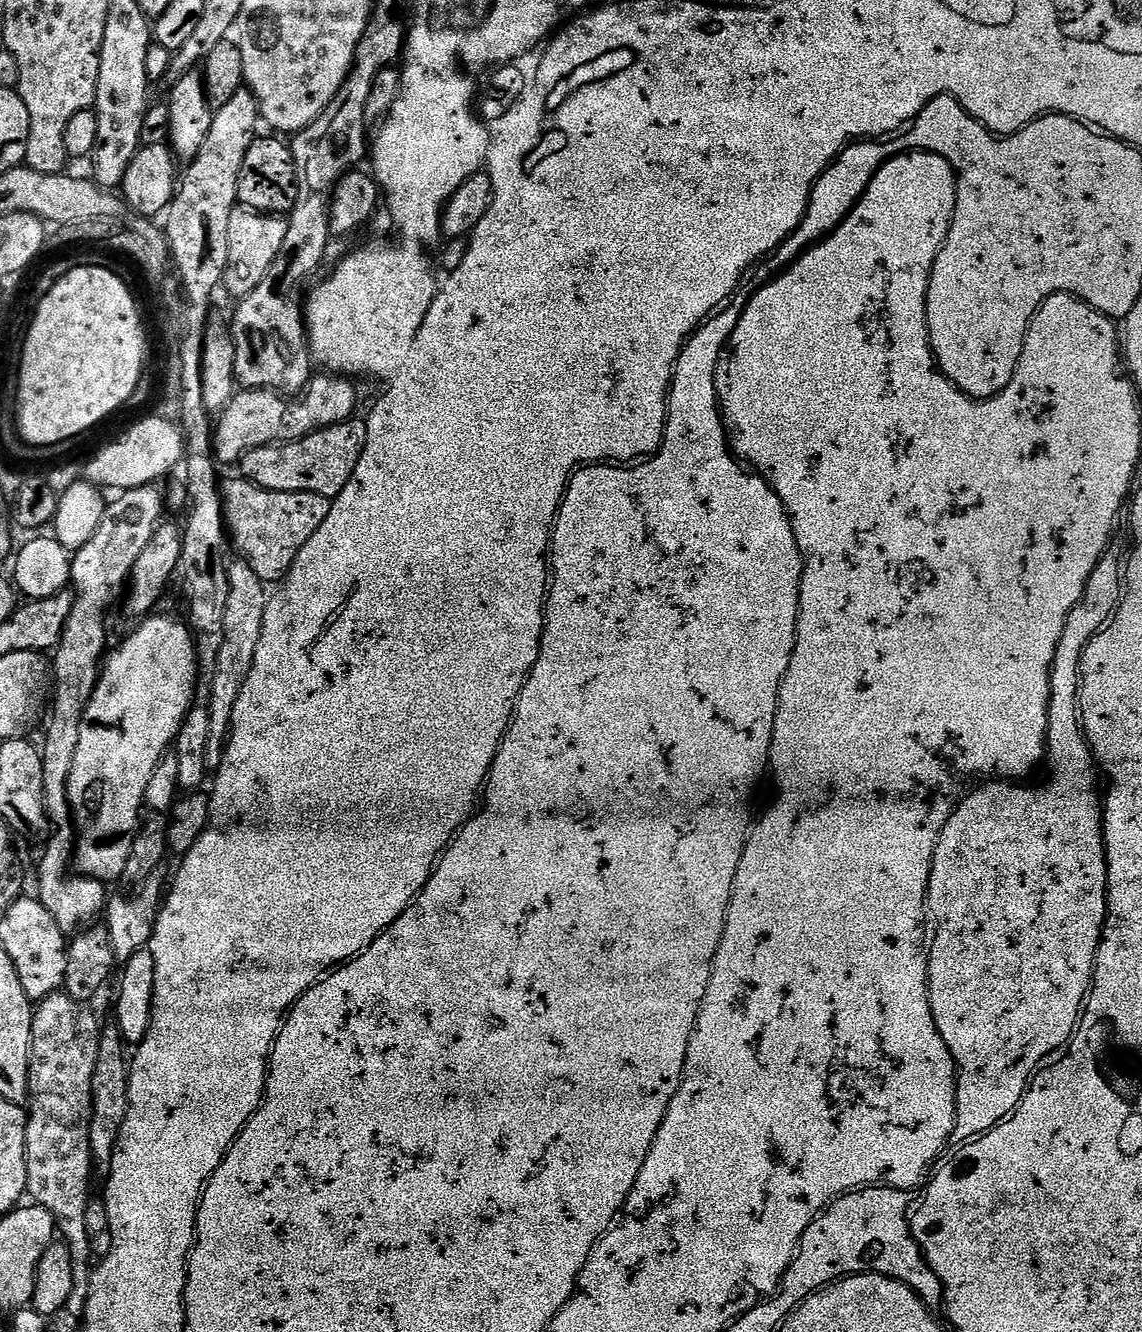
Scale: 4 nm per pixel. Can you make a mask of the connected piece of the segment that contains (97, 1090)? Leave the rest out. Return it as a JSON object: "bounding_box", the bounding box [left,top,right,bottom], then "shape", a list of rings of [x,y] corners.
{"bounding_box":[90,1025,129,1176],"shape":[[[105,1025],[100,1033],[98,1062],[95,1063],[94,1079],[91,1083],[92,1110],[90,1122],[90,1146],[97,1173],[106,1176],[111,1171],[113,1151],[118,1134],[129,1113],[129,1067],[125,1043],[118,1027]]]}

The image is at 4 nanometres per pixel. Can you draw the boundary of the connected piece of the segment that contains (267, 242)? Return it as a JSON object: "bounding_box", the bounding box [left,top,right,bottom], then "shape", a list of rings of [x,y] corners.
{"bounding_box":[223,206,288,302],"shape":[[[238,206],[230,214],[230,227],[226,233],[226,274],[224,275],[223,291],[233,296],[233,301],[239,302],[246,298],[266,278],[270,266],[274,266],[274,258],[278,258],[278,250],[282,250],[282,242],[286,239],[288,221],[280,214],[265,214],[254,212],[251,208]]]}

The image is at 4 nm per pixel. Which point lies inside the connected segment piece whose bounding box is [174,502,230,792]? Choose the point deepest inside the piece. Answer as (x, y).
(203, 568)

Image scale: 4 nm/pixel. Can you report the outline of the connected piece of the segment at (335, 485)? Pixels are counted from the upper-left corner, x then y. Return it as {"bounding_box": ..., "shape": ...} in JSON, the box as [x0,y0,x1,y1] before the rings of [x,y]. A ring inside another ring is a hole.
{"bounding_box":[238,419,368,498],"shape":[[[363,419],[344,420],[329,428],[311,432],[301,440],[258,446],[258,450],[250,450],[250,454],[240,459],[238,471],[243,479],[266,490],[335,498],[346,486],[346,482],[350,482],[367,441],[368,425]]]}

